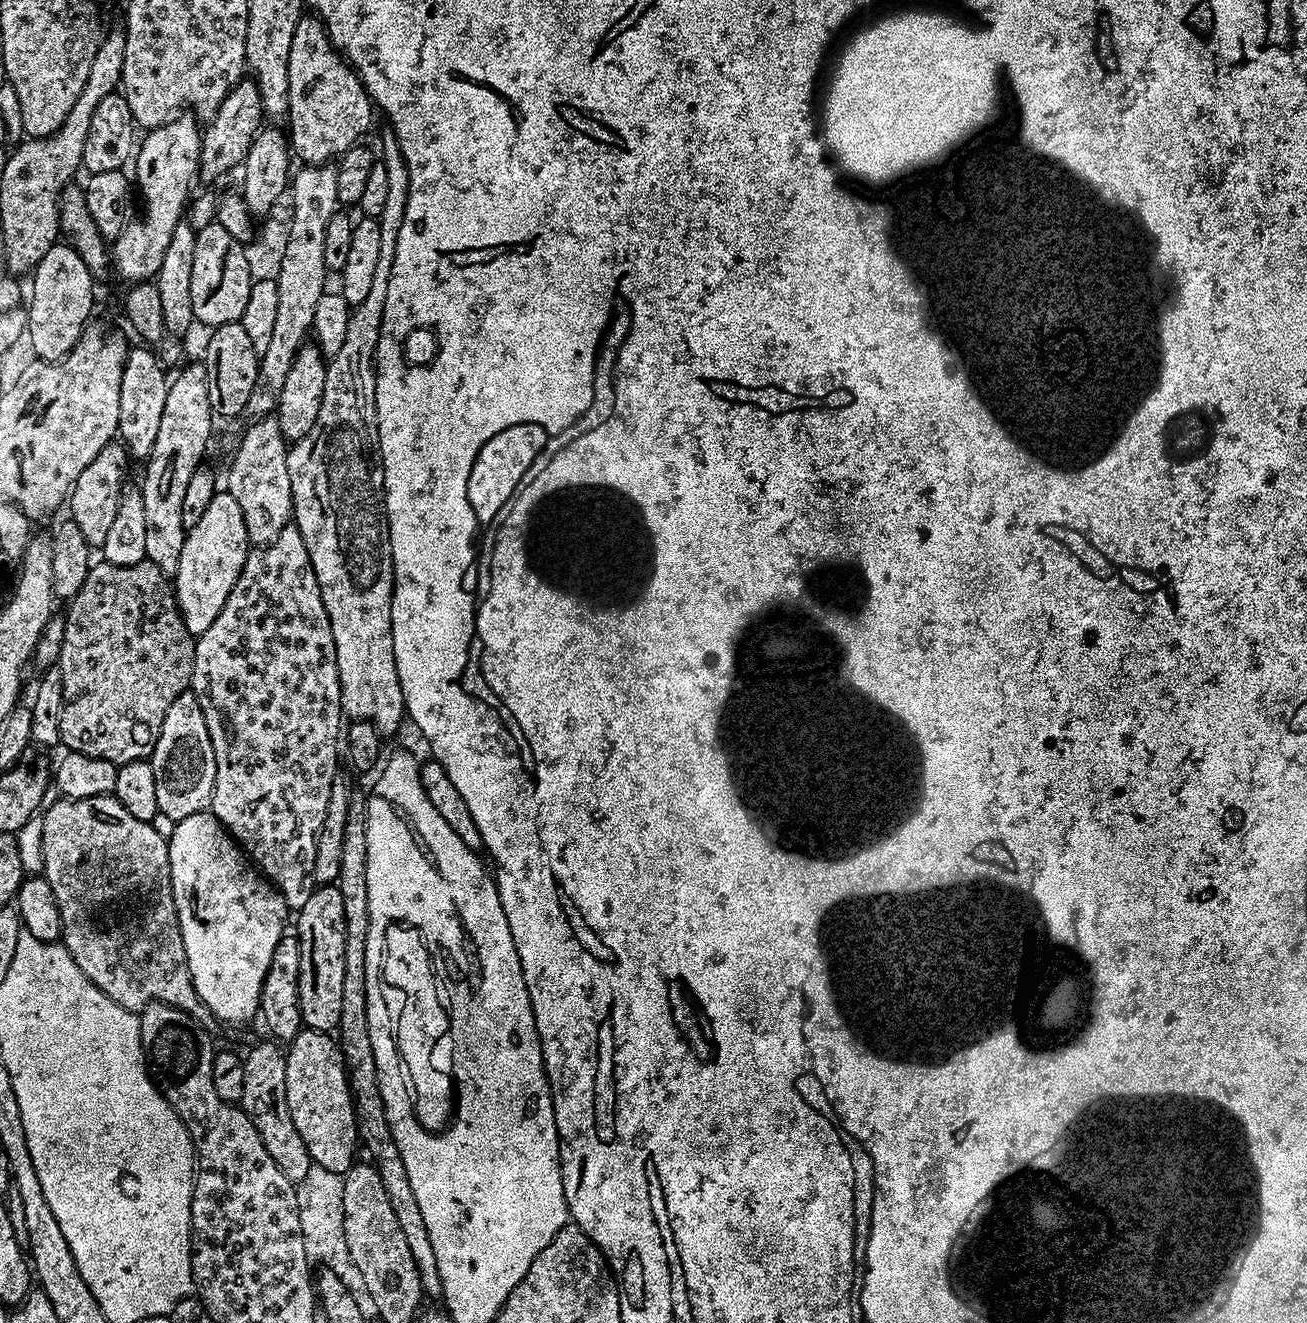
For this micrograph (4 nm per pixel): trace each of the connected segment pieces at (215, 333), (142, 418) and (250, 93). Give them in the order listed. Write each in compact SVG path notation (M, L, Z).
M220 324L211 329L212 337L204 348L202 363L206 370L208 389L210 390L210 406L217 417L236 416L248 407L248 399L256 385L260 362L254 350L254 342L246 335L246 330L240 325Z
M133 347L129 351L122 370L122 390L118 398L118 436L123 445L130 452L132 450L140 462L144 462L154 450L154 438L158 438L158 426L162 422L162 410L166 410L170 380L167 375L164 377L166 368L158 359L157 353L151 347L139 347Z
M248 78L241 79L220 103L207 124L200 138L198 176L201 181L216 180L219 176L226 175L231 168L239 169L243 165L244 155L250 150L250 142L262 127L260 95L255 83Z

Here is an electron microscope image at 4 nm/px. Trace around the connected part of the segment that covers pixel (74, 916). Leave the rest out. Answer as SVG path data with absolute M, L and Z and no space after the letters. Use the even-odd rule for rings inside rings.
M112 794L81 800L56 798L50 804L42 812L42 875L50 890L54 890L64 927L62 943L70 958L74 958L82 974L86 974L95 988L100 988L127 1012L139 1014L156 1001L174 1006L195 1020L207 1021L210 1013L194 990L178 910L174 906L169 837L158 834L152 821L134 818L134 814L130 814L130 810L126 810L126 806L122 806L122 802ZM119 904L120 924L116 924Z

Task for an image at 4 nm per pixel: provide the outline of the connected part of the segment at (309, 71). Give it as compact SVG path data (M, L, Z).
M315 14L301 15L297 22L290 44L288 77L286 121L290 129L290 148L301 156L304 164L335 161L371 126L374 105L364 83L351 63L332 45L328 29Z

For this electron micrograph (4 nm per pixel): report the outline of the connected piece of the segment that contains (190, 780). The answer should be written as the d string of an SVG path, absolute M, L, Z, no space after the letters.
M191 691L178 694L152 747L150 763L154 770L154 787L158 793L158 806L162 814L171 820L190 818L190 814L205 811L211 805L212 791L216 781L216 759L210 734L206 730L206 718L198 698Z

